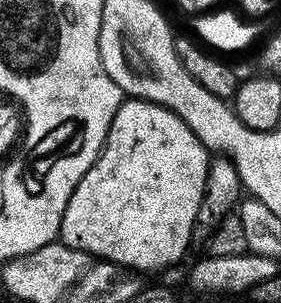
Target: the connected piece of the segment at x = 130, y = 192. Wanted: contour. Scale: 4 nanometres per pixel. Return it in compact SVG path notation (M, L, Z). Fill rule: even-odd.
M125 98L118 113L114 113L114 121L110 121L100 156L94 165L90 165L82 181L78 181L66 205L60 222L59 242L85 251L89 257L117 264L136 273L150 270L152 259L156 263L178 262L184 255L182 240L172 235L136 235L136 230L139 227L158 226L160 215L184 214L185 224L191 225L203 200L209 160L208 148L201 145L198 137L190 133L190 129L170 108L147 103L144 99Z

